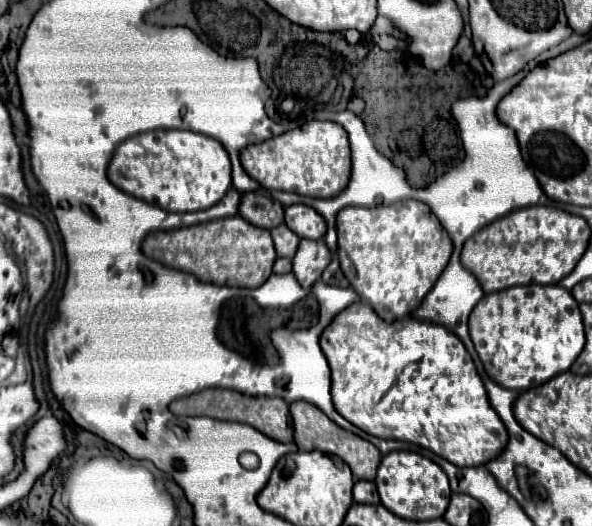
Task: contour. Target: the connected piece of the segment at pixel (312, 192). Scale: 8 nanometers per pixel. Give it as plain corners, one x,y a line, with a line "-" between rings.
310,121
284,135
242,149
240,159
246,173
268,191
308,189
296,193
316,197
316,199
332,199
340,195
350,181
350,169
352,169
350,153
352,153
350,141
342,125
332,121

